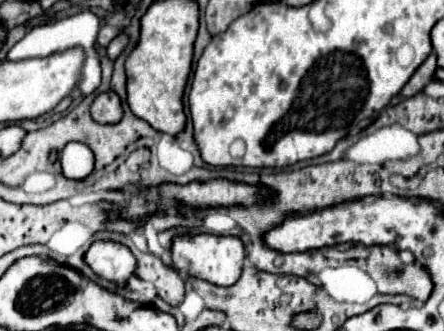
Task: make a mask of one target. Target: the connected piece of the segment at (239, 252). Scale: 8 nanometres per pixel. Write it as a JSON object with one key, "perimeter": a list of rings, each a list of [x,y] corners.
{"perimeter":[[[182,235],[174,239],[174,267],[178,271],[184,271],[196,279],[210,281],[214,285],[230,287],[240,279],[242,263],[244,263],[246,251],[238,237],[218,237],[218,235]]]}

